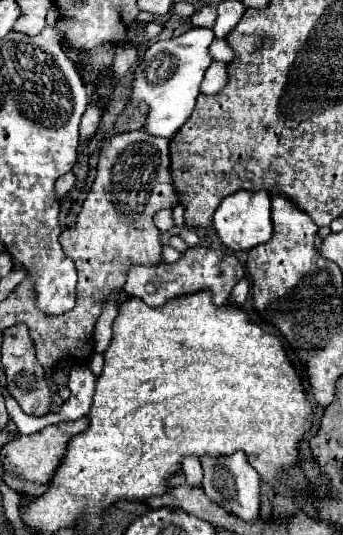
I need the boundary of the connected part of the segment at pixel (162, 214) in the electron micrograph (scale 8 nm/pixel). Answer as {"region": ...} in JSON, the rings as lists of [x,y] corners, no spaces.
{"region":[[[160,210],[156,216],[154,216],[154,224],[160,232],[168,232],[174,228],[174,220],[172,220],[172,210]]]}

